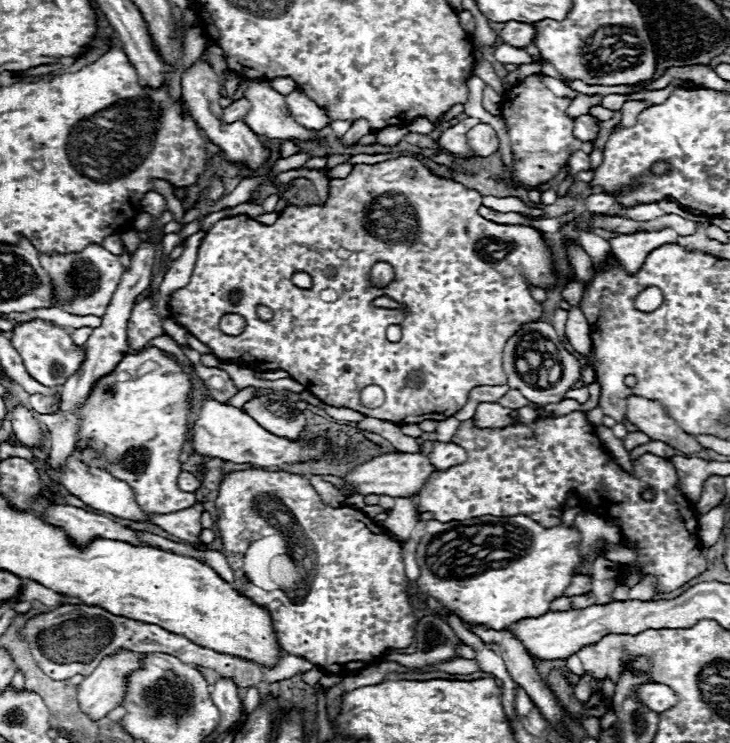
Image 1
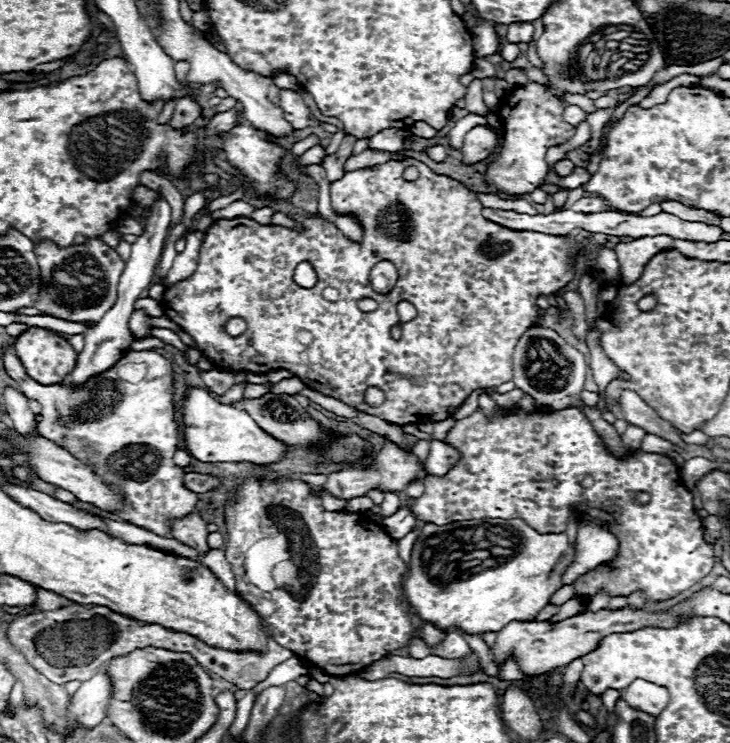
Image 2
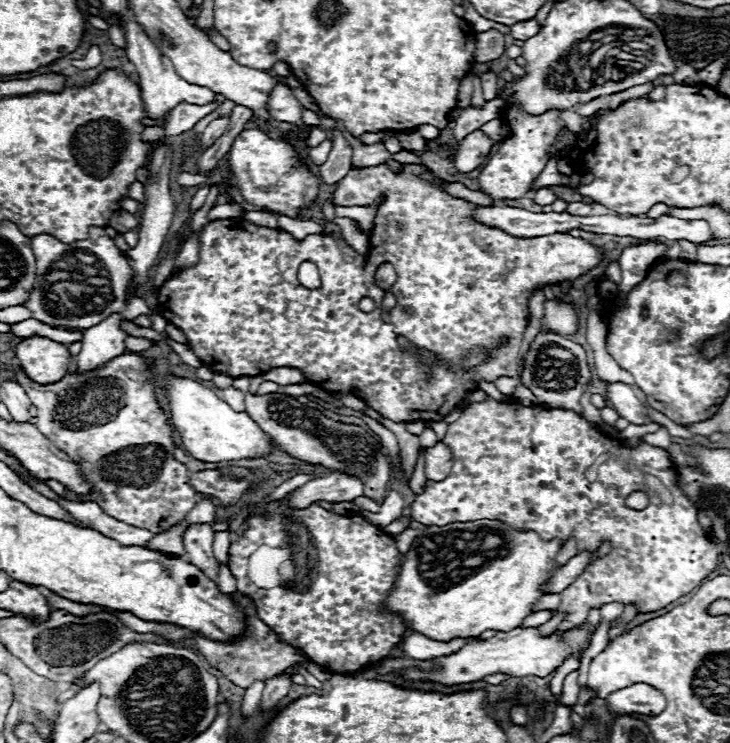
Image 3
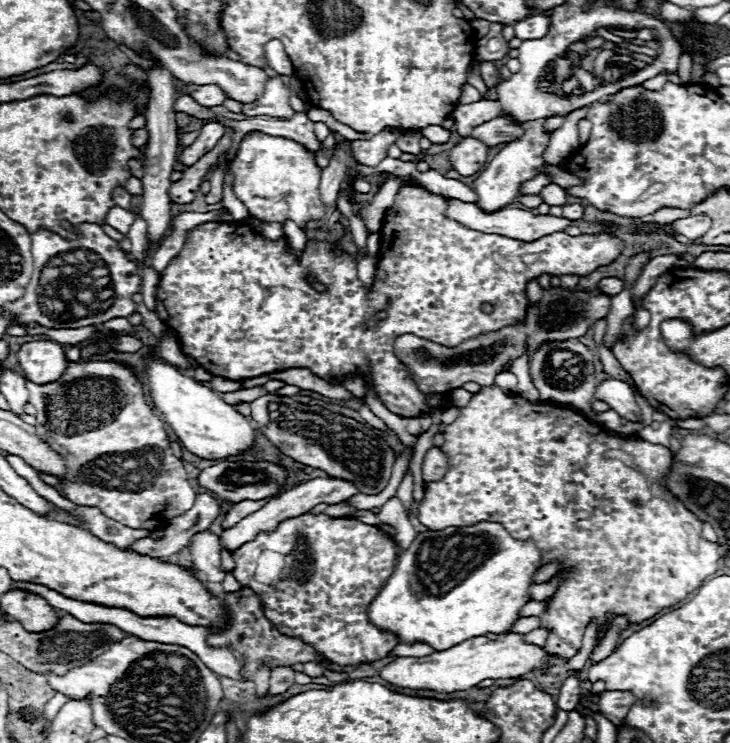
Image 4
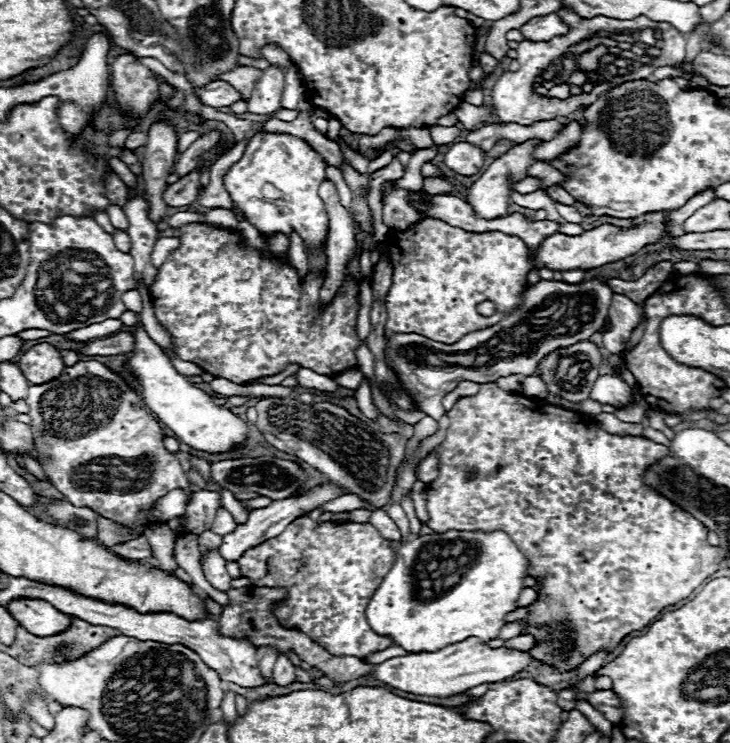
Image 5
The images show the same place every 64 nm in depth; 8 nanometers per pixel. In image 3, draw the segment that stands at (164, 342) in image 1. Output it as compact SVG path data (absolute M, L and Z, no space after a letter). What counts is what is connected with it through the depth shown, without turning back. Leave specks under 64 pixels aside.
M128 336L126 338L126 350L128 352L142 352L142 350L146 350L146 348L150 348L150 340L146 340L146 338L132 338L132 336Z

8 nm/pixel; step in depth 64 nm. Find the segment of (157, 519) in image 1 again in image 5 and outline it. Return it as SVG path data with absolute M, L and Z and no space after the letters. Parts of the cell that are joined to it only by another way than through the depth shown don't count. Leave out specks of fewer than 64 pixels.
M214 550L214 552L208 554L208 558L206 558L206 562L204 562L202 568L204 568L206 580L208 580L216 590L228 592L228 590L232 588L232 586L230 586L232 578L230 578L230 574L226 572L226 562L218 556L218 550Z

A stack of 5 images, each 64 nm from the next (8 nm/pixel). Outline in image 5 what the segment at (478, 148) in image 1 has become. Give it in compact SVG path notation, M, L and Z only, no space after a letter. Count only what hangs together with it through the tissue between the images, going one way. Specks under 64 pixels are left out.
M458 142L458 144L454 144L444 154L444 164L450 170L454 170L456 174L472 176L472 174L476 174L482 168L482 164L484 164L484 152L476 150L468 142Z

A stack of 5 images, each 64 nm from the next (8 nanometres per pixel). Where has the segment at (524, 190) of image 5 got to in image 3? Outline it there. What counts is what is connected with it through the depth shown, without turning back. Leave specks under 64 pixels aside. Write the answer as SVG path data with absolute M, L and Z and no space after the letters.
M550 158L548 164L544 166L542 174L532 182L532 188L530 188L530 190L536 192L536 190L540 190L540 188L544 188L544 186L566 186L566 184L576 186L580 180L582 180L582 176L578 176L578 174L572 174L572 176L560 174L560 172L556 170L556 160Z

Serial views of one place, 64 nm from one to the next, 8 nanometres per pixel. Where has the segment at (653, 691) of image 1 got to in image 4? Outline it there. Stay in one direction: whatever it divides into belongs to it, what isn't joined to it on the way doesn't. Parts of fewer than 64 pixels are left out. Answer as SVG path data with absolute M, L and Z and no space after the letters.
M604 690L598 694L598 710L616 726L622 724L622 720L626 718L630 706L634 704L632 694L616 694L614 690Z

